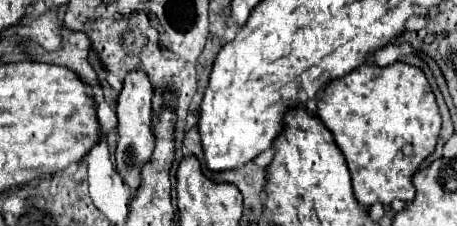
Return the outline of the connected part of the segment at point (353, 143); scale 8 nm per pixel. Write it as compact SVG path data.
M395 62L391 66L359 66L357 70L353 70L353 74L335 78L327 84L323 98L317 102L317 116L325 124L325 128L329 128L335 138L335 144L349 162L355 198L365 208L375 202L387 206L393 200L411 202L415 198L413 174L417 172L419 164L435 152L441 130L441 112L431 84L421 68L407 62Z

